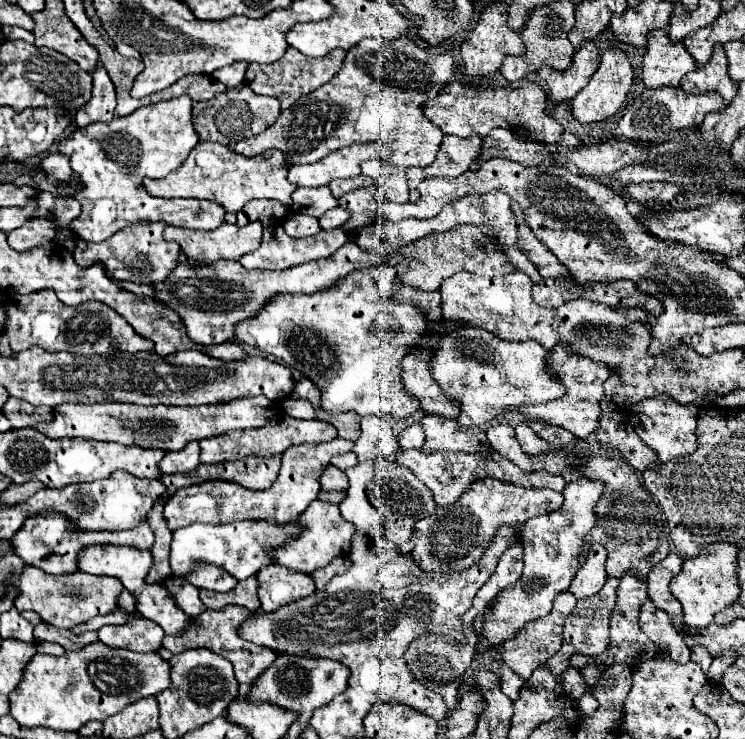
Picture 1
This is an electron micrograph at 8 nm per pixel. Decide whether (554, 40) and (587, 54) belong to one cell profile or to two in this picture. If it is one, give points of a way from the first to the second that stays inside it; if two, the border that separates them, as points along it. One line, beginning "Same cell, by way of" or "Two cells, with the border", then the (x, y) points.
Two cells, with the border (537, 73), (544, 67), (549, 67), (558, 73), (568, 70), (576, 49)

